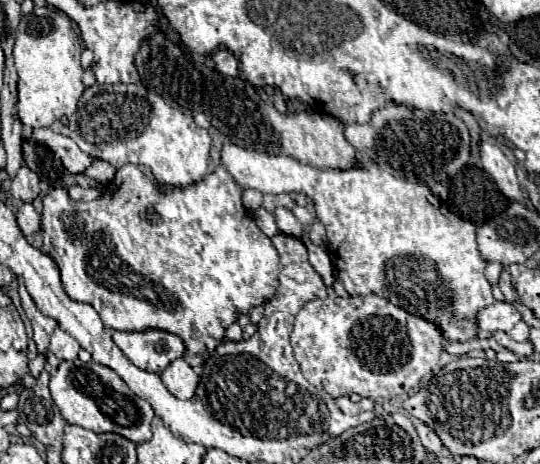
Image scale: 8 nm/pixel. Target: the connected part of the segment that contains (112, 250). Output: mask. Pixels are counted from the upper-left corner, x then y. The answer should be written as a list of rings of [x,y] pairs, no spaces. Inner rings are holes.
[[[126,164],[118,170],[118,198],[114,194],[102,194],[98,200],[92,202],[74,202],[66,190],[58,188],[52,190],[46,198],[44,198],[44,212],[42,212],[42,236],[44,236],[44,246],[42,252],[48,254],[56,266],[60,268],[60,276],[62,276],[62,286],[66,290],[66,294],[76,300],[76,302],[86,302],[90,306],[94,306],[94,310],[100,314],[102,322],[106,328],[112,330],[126,330],[126,332],[142,332],[142,330],[166,330],[170,334],[176,334],[178,338],[182,338],[186,352],[184,352],[184,360],[194,368],[204,364],[210,354],[216,350],[216,346],[220,342],[224,342],[224,334],[226,328],[230,324],[234,324],[238,320],[240,314],[250,314],[252,308],[268,302],[276,288],[278,288],[278,252],[272,244],[272,240],[256,226],[254,218],[248,214],[248,210],[244,210],[242,204],[242,188],[236,184],[236,180],[232,178],[232,174],[228,174],[228,170],[224,168],[224,164],[218,164],[212,176],[206,176],[204,180],[200,180],[194,186],[188,188],[170,188],[168,192],[162,192],[154,180],[150,180],[140,166],[136,164]],[[146,212],[156,212],[158,220],[148,220]]]

